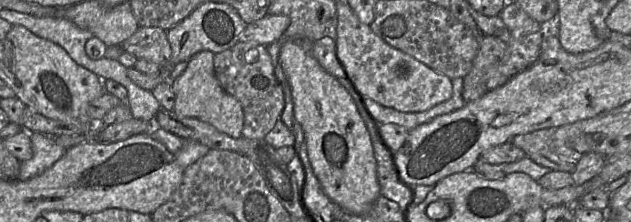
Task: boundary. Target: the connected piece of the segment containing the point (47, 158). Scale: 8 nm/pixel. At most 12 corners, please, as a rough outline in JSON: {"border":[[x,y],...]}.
{"border":[[29,132],[33,156],[20,162],[18,179],[40,175],[65,150],[42,133]]}

